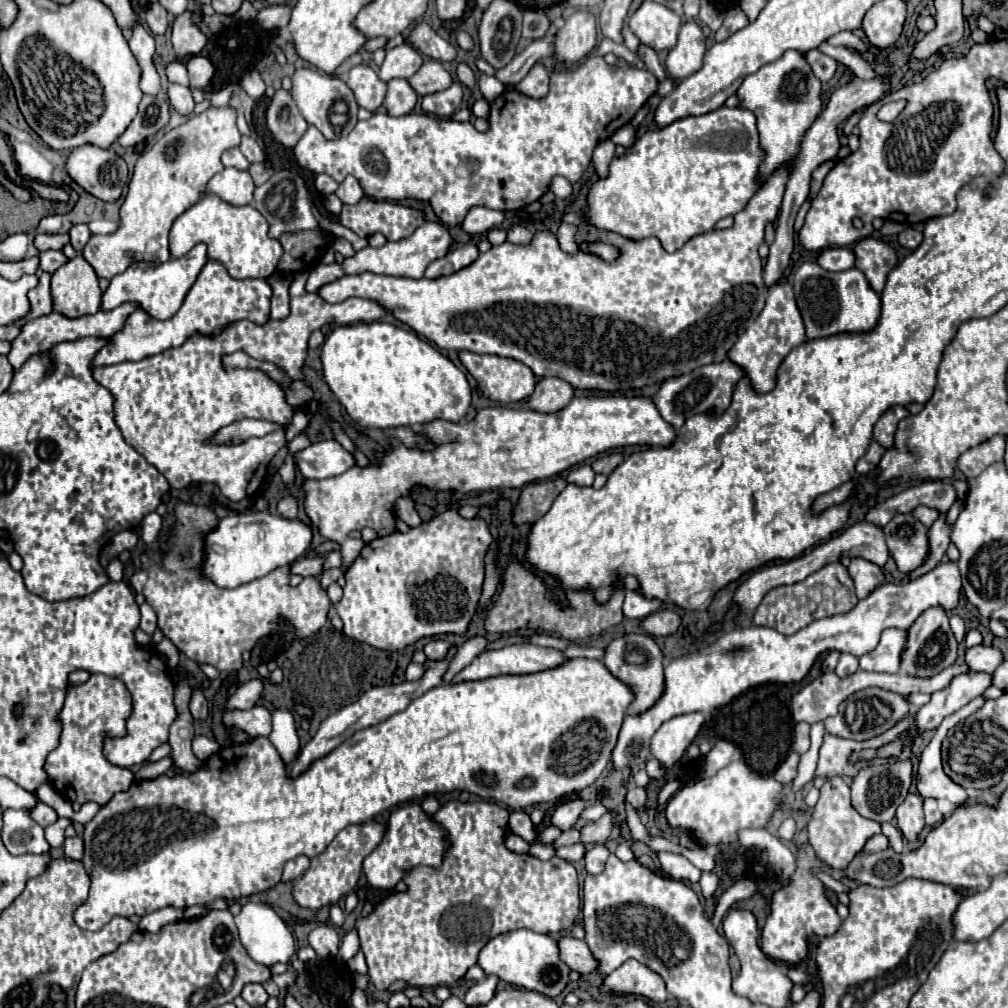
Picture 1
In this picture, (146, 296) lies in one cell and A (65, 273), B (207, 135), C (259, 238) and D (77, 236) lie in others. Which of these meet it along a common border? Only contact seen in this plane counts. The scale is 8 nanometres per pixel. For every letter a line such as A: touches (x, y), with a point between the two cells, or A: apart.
A: touches (100, 299)
B: touches (124, 270)
C: touches (191, 249)
D: apart

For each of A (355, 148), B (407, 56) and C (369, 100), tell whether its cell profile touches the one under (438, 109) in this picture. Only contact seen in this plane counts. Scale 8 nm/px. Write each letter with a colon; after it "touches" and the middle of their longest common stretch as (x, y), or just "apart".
A: touches (436, 116)
B: apart
C: apart

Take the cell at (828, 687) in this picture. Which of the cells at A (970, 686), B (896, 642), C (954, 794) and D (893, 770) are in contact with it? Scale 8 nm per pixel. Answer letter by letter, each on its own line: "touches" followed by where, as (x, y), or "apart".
A: touches (949, 682)
B: touches (878, 671)
C: apart
D: apart

